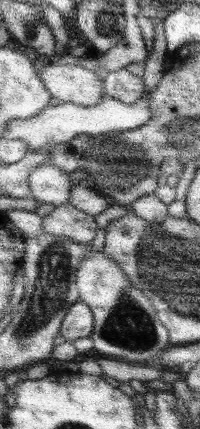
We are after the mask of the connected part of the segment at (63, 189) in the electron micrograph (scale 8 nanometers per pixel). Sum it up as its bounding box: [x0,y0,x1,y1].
[29,164,73,206]

